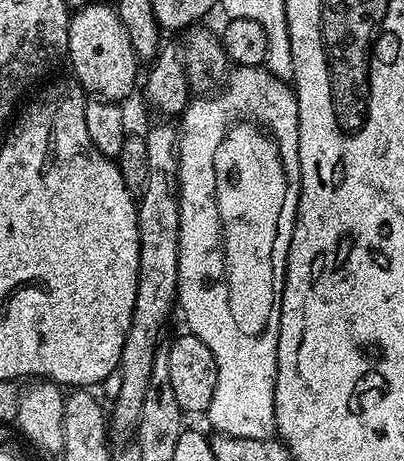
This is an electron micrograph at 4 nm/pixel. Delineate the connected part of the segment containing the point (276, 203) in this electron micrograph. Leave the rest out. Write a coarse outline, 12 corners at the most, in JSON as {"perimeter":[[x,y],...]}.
{"perimeter":[[234,67],[179,117],[177,304],[207,419],[270,439],[297,97]]}

